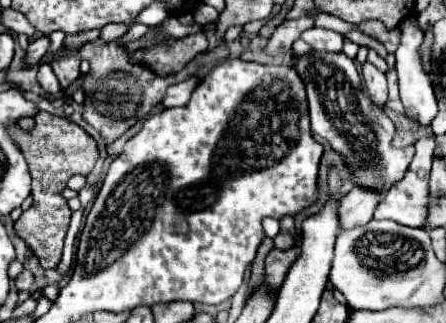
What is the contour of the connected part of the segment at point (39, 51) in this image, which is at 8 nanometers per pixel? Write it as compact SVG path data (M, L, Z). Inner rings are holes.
M39 36L37 40L31 40L31 42L29 42L29 48L27 48L25 56L23 56L23 68L37 66L39 60L45 56L47 48L49 48L49 38L41 38L41 36Z

